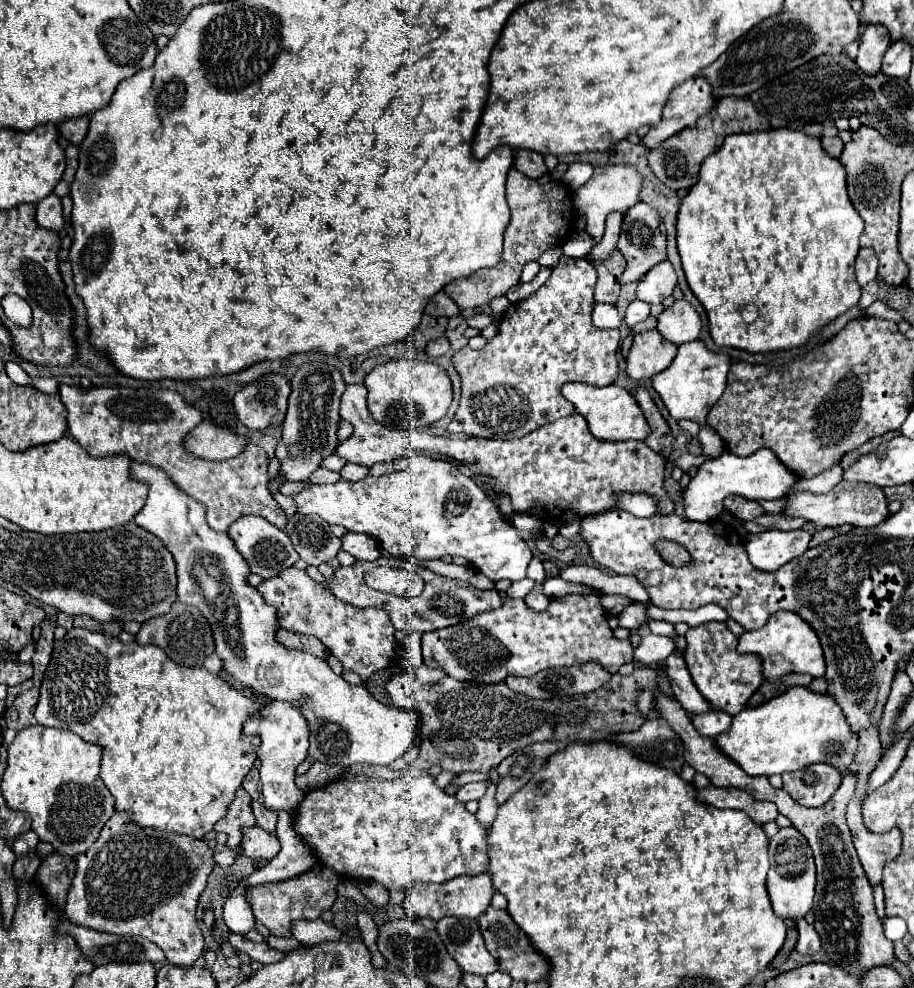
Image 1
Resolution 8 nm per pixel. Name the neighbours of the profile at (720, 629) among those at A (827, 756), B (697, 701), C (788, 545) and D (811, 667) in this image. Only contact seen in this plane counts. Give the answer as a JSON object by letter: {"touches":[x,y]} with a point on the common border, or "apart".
{"A":{"touches":[740,710]},"B":{"touches":[695,683]},"C":"apart","D":{"touches":[753,654]}}

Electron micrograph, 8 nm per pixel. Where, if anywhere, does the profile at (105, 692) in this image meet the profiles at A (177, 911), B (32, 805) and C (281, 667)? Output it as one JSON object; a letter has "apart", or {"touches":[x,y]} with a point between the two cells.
{"A":{"touches":[156,828]},"B":{"touches":[100,758]},"C":{"touches":[254,698]}}

